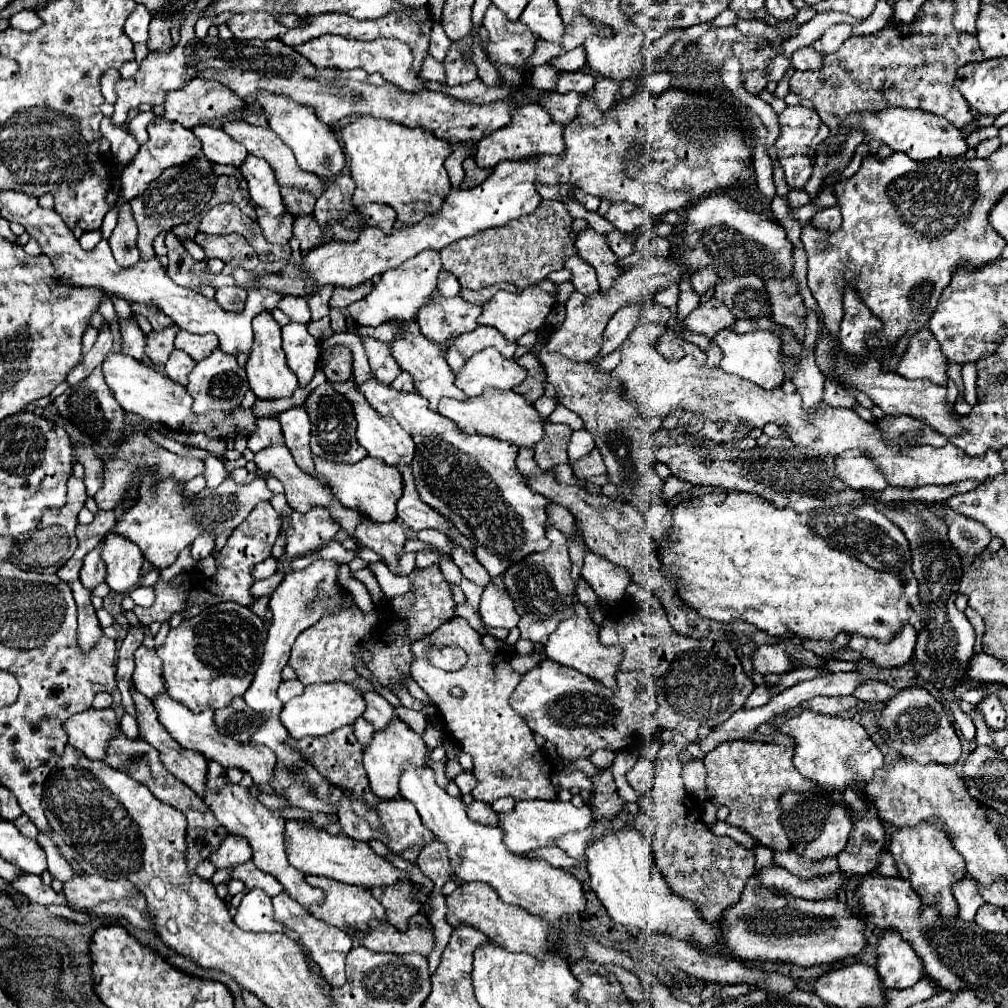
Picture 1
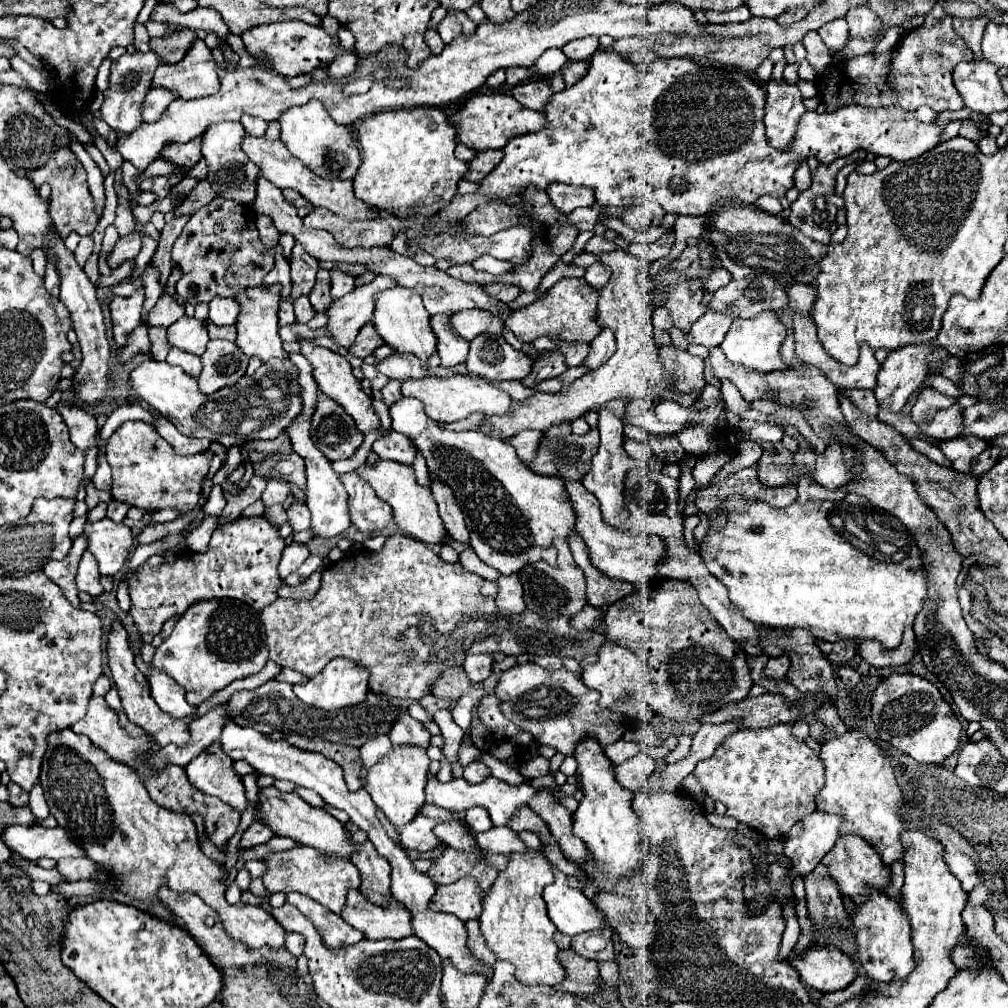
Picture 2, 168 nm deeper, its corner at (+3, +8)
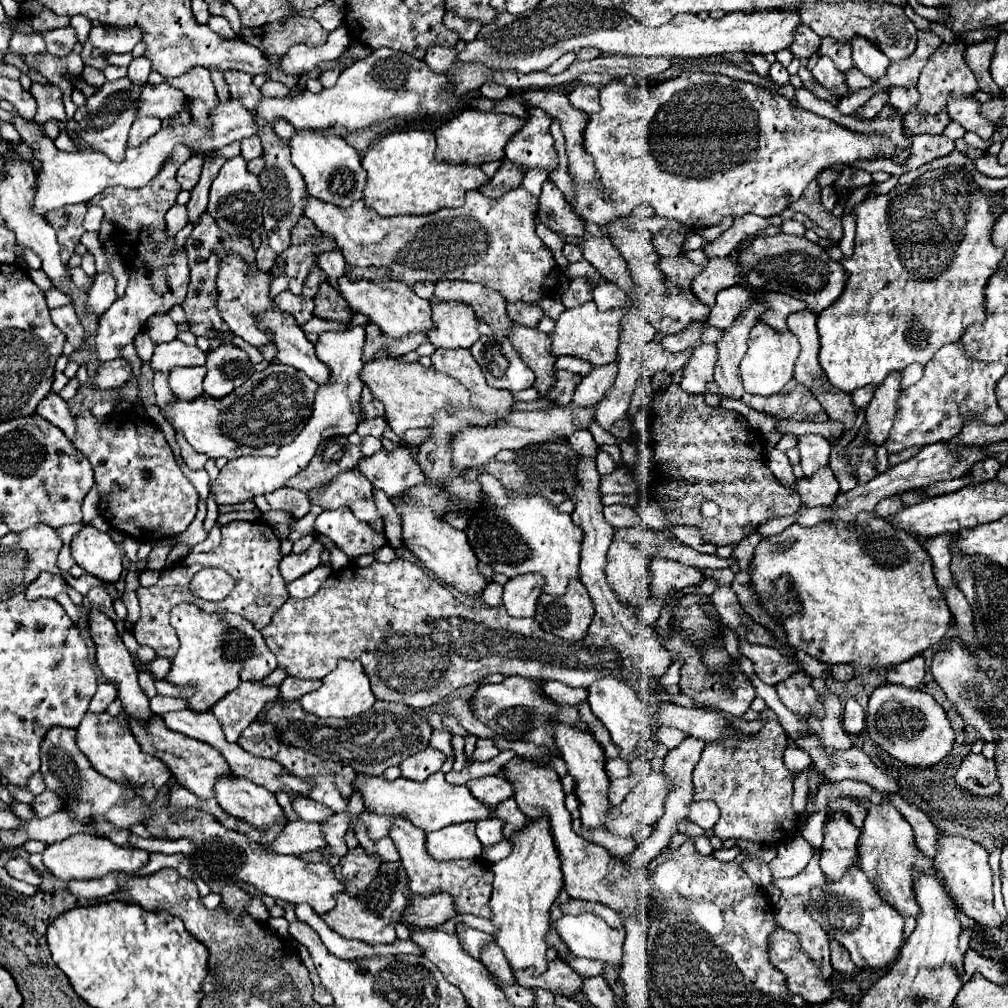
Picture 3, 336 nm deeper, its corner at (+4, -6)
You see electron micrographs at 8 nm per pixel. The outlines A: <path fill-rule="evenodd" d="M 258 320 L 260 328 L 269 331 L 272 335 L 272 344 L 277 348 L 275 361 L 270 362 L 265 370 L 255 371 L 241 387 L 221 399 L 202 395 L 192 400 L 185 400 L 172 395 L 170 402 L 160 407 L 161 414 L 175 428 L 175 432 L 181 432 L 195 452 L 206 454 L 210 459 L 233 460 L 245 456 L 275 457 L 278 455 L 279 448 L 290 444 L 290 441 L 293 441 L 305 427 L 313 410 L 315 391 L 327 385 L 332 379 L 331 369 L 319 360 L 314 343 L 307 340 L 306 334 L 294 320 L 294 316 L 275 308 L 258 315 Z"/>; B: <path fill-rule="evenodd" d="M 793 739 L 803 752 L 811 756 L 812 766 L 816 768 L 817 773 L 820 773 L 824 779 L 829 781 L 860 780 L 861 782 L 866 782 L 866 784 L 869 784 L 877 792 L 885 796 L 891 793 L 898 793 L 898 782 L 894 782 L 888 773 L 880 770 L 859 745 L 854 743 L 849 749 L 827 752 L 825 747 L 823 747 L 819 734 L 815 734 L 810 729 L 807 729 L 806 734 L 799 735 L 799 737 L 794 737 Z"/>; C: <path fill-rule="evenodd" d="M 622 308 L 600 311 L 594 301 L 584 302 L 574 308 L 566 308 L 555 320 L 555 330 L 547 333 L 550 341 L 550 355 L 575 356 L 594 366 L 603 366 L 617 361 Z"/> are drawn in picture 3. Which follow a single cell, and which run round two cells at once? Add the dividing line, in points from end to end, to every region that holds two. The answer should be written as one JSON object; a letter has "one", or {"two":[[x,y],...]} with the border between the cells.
{"A":{"two":[[274,361],[292,365],[297,370],[304,372],[320,386]]},"B":"one","C":"one"}

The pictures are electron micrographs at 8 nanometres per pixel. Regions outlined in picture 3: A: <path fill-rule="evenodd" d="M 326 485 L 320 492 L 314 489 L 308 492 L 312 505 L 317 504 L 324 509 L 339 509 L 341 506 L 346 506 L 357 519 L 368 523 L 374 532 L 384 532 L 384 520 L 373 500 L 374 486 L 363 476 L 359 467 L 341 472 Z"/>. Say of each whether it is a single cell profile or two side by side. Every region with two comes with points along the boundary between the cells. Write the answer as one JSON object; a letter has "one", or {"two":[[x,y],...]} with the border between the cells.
{"A":"one"}

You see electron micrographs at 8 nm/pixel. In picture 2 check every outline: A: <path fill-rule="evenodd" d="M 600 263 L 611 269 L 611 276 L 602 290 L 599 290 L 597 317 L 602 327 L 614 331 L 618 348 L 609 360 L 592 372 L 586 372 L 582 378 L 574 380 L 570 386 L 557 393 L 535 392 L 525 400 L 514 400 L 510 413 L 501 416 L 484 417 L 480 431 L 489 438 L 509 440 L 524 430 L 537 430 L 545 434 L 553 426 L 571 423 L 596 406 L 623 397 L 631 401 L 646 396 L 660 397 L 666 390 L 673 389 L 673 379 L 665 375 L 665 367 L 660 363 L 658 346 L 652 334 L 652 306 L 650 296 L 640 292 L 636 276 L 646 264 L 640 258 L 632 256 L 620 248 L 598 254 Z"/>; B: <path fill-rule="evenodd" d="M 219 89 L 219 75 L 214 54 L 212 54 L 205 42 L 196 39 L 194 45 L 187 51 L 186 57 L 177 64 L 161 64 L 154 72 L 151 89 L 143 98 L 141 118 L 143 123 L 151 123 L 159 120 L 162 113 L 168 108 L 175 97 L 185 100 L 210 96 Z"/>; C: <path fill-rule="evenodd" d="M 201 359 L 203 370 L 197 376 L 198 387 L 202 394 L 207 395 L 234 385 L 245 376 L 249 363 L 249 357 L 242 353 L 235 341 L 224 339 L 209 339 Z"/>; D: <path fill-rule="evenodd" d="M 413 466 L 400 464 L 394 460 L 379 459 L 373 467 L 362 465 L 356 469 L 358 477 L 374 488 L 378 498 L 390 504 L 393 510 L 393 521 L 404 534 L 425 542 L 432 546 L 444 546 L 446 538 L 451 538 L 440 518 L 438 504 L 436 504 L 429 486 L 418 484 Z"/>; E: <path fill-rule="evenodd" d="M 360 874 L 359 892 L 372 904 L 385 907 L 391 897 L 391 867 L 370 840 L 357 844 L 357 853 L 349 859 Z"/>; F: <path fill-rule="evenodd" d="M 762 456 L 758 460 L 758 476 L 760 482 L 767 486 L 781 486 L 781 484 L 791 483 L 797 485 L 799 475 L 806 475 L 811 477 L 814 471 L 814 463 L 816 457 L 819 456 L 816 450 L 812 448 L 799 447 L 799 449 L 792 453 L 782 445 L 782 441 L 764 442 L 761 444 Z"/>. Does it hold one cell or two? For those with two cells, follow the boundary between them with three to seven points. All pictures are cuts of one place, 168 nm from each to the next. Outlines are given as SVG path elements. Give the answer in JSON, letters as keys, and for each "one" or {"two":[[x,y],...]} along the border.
{"A":"one","B":{"two":[[151,87],[163,87],[175,96]]},"C":"one","D":"one","E":"one","F":"one"}

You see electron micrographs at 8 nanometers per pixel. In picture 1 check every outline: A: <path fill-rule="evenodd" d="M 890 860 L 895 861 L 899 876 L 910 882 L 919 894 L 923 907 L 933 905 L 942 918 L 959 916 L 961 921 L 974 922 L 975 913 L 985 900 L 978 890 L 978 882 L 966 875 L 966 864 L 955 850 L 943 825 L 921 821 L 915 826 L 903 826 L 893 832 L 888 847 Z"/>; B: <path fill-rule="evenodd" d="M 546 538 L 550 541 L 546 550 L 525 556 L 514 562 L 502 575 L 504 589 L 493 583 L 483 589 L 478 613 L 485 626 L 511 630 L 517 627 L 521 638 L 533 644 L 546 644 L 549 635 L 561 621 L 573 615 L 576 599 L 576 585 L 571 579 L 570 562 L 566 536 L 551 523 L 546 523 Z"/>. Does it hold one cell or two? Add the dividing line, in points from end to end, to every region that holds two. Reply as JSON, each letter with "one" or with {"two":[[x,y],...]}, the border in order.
{"A":{"two":[[966,875],[951,886],[952,896],[957,905],[957,914]]},"B":{"two":[[504,589],[511,598],[513,607],[519,617],[516,626]]}}

